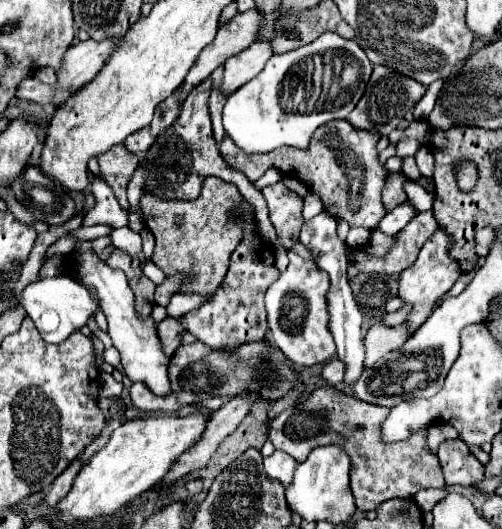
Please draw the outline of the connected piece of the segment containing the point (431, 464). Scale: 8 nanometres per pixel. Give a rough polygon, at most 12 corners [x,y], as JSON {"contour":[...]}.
{"contour":[[324,386],[270,422],[304,462],[344,446],[356,508],[446,484],[426,430],[384,444],[388,408]]}

